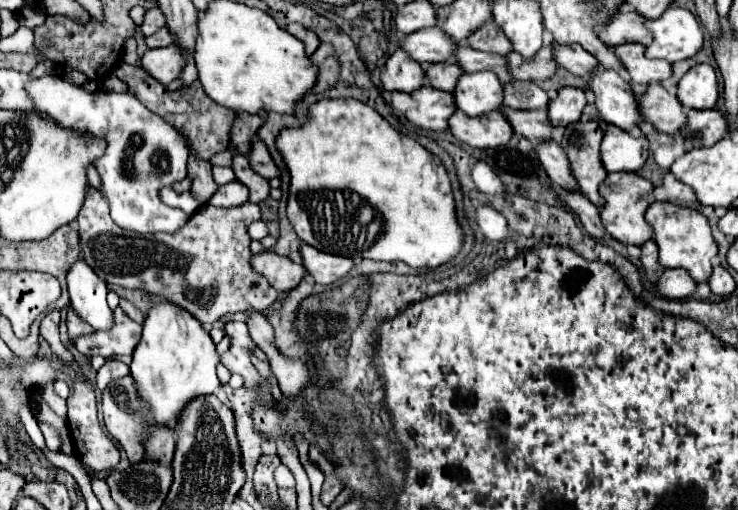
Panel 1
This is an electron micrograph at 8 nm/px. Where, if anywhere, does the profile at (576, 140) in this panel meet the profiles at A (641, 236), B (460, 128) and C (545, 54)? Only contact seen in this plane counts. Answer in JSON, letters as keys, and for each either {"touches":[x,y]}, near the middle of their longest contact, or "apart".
{"A":{"touches":[599,193]},"B":"apart","C":"apart"}

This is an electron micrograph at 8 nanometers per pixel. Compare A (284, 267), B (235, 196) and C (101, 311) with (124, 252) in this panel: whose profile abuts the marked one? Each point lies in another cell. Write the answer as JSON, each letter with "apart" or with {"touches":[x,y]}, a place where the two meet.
{"A":{"touches":[262,276]},"B":{"touches":[227,207]},"C":{"touches":[92,268]}}

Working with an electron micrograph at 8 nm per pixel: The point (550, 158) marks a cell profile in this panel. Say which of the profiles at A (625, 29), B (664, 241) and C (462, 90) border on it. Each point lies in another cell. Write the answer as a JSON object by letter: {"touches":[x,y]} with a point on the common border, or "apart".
{"A":"apart","B":"apart","C":"apart"}

